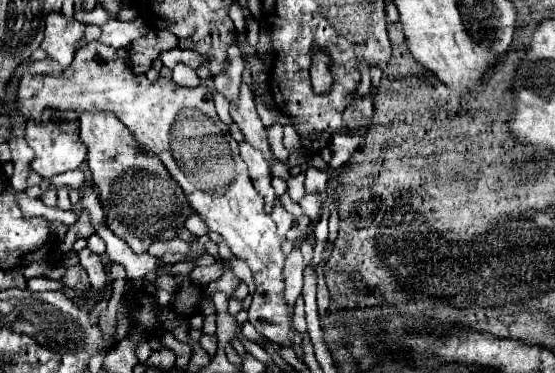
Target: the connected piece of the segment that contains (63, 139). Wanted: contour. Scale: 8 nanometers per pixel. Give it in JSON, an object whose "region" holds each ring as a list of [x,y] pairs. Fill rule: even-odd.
{"region":[[[45,111],[41,123],[35,123],[35,121],[27,123],[25,139],[27,139],[27,145],[35,151],[35,157],[31,159],[31,169],[45,179],[69,169],[77,169],[85,161],[87,149],[79,141],[79,121],[73,115],[75,113],[67,113],[67,115],[59,113],[55,115],[55,119],[47,119],[47,111]]]}

